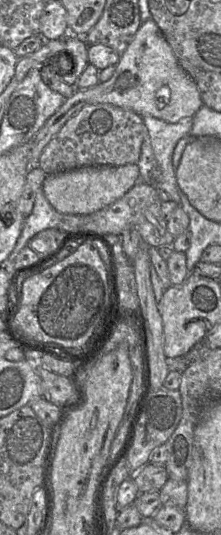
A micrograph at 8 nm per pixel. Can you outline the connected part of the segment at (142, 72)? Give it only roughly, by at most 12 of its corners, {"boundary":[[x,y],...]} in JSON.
{"boundary":[[154,20],[141,23],[111,78],[75,90],[30,140],[29,170],[83,107],[169,123],[203,105]]}

